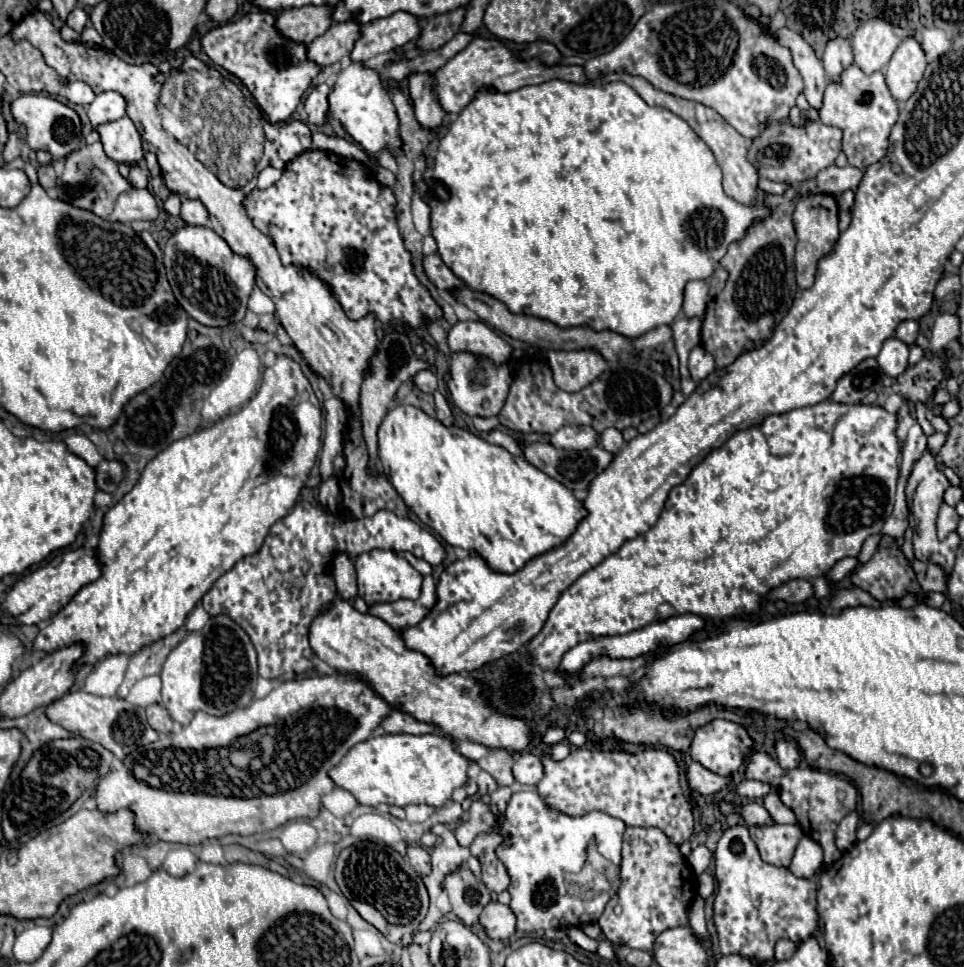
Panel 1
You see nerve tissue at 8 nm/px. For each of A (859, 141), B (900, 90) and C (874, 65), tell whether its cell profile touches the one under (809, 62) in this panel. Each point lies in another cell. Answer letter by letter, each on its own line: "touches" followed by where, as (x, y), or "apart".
A: touches (822, 99)
B: apart
C: apart

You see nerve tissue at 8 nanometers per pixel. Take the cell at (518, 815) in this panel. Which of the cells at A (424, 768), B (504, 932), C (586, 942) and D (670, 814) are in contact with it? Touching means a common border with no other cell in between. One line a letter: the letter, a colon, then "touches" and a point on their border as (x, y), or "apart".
A: apart
B: touches (515, 917)
C: touches (573, 926)
D: touches (577, 816)

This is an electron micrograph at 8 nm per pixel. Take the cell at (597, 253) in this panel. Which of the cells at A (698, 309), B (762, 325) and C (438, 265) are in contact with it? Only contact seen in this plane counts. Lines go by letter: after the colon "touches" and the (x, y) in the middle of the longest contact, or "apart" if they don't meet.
A: touches (684, 290)
B: touches (747, 231)
C: touches (451, 269)

